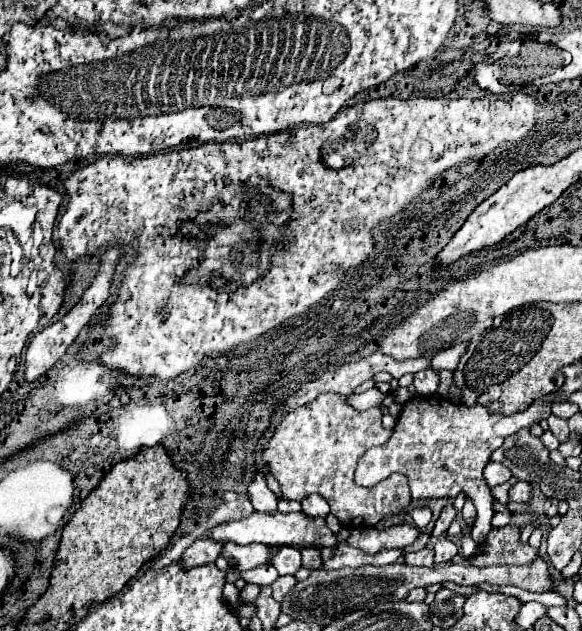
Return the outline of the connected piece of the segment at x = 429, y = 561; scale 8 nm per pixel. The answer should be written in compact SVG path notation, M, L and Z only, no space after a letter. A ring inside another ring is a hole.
M424 548L420 552L414 552L414 554L406 554L404 556L406 564L410 566L434 566L434 550L432 548Z

